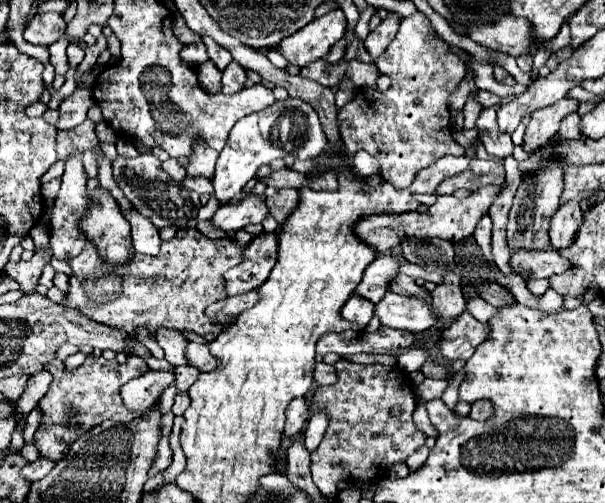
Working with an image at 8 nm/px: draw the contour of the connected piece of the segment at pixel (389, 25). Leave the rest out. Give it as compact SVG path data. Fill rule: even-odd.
M389 16L375 30L369 32L369 36L363 44L365 44L365 50L371 54L373 60L377 60L381 56L381 52L387 50L387 46L391 44L391 40L397 34L397 28L399 28L399 16Z

